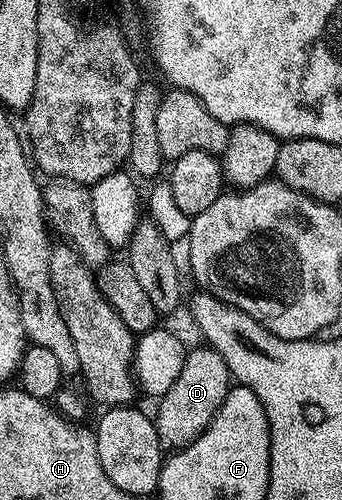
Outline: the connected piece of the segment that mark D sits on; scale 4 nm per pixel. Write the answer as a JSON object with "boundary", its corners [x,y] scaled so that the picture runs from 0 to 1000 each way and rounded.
{"boundary":[[[550,698],[547,718],[518,750],[518,762],[462,798],[465,814],[447,826],[465,890],[480,902],[538,900],[553,886],[594,870],[594,860],[617,846],[629,826],[646,816],[681,758],[658,720],[632,700]]]}

